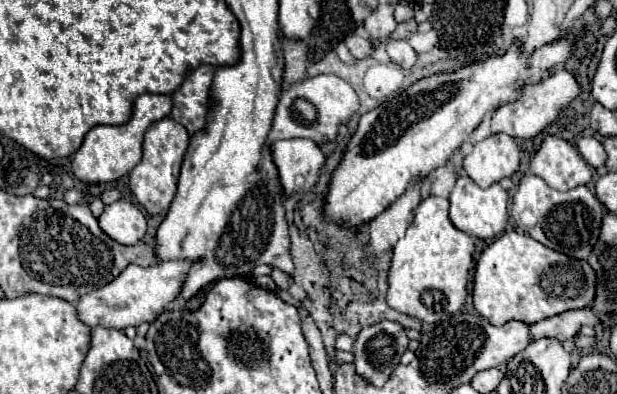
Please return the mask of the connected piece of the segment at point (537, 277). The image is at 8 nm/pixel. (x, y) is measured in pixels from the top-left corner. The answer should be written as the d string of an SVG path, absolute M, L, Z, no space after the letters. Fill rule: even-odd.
M507 230L487 246L475 268L473 304L475 310L493 326L511 320L533 324L567 310L579 310L593 304L597 276L587 260L575 260L555 252L529 234ZM563 266L563 268L561 268Z

